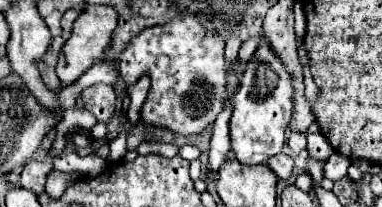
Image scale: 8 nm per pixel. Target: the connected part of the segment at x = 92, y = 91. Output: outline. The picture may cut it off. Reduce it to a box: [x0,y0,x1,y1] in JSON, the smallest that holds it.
[81,85,115,123]

